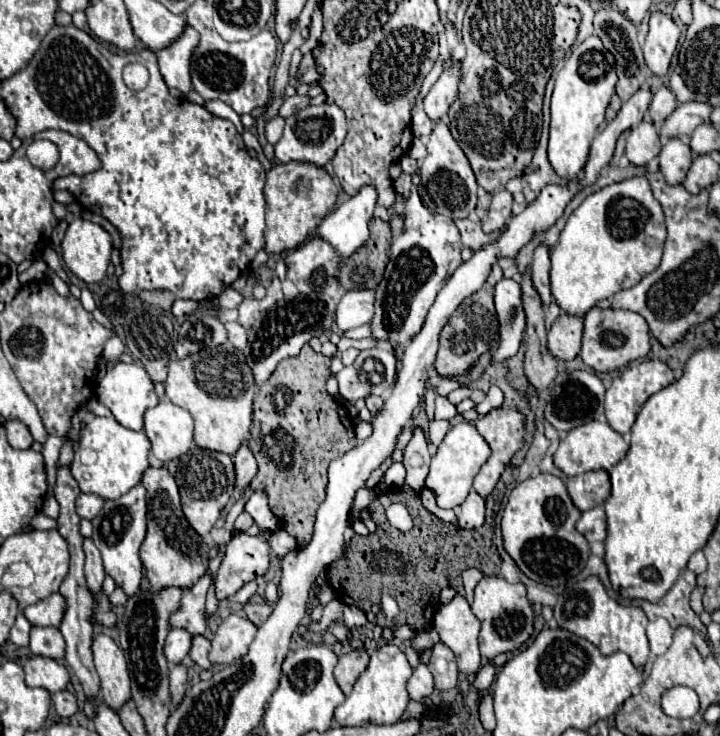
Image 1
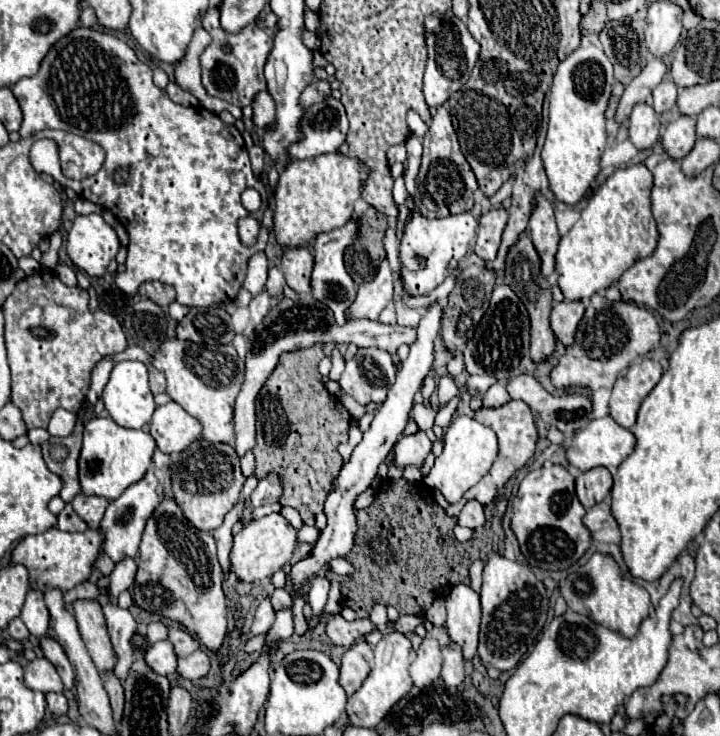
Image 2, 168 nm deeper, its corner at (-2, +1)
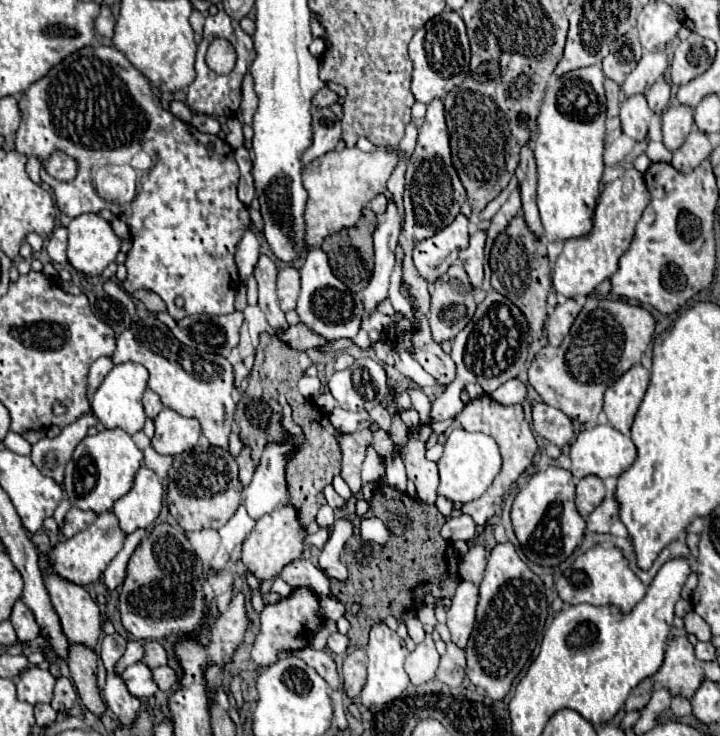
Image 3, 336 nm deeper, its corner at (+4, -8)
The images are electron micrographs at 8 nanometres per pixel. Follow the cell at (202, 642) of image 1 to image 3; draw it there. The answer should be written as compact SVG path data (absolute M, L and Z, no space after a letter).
M145 641L145 649L147 649L147 653L145 653L145 657L143 657L143 663L149 663L149 667L151 669L155 669L155 667L161 667L161 665L167 665L167 651L165 651L165 647L159 643L159 641Z

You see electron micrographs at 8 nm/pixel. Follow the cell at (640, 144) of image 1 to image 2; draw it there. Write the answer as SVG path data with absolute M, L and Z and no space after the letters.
M635 104L629 114L629 138L639 148L651 148L659 140L659 116L649 104Z

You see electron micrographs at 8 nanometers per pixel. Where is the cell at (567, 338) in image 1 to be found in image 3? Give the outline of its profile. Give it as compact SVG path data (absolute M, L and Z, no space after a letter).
M567 299L563 303L559 303L547 317L547 323L545 323L545 329L547 329L547 337L549 337L549 345L555 345L559 347L565 339L565 335L569 333L573 321L577 319L581 311L581 305L573 299Z

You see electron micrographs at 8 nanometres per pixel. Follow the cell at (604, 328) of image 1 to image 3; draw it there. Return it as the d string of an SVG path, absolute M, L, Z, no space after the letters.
M587 297L563 347L545 347L529 367L529 383L539 397L585 425L595 423L603 407L603 393L623 373L641 361L653 339L655 319L639 305Z

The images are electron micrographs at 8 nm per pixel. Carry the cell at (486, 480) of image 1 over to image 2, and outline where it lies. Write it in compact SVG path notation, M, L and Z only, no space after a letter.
M509 400L507 404L499 406L499 408L479 408L475 410L475 420L479 420L481 424L489 426L497 438L499 438L499 458L497 462L493 464L493 468L489 470L487 476L481 478L479 484L475 484L471 490L467 490L463 494L463 498L459 502L454 504L449 504L439 490L434 491L435 502L439 504L450 517L455 517L460 514L463 509L465 502L469 500L477 500L481 504L491 504L497 496L497 490L519 470L527 464L527 460L535 454L535 444L537 444L537 428L535 428L535 420L533 420L533 414L531 414L531 408L521 402L521 400Z

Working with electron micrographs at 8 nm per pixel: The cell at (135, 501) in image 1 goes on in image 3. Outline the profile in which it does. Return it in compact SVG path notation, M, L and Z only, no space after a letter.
M143 465L135 475L133 489L119 501L115 501L111 511L117 515L121 531L129 535L137 529L147 529L157 519L161 511L161 501L163 485L159 477Z

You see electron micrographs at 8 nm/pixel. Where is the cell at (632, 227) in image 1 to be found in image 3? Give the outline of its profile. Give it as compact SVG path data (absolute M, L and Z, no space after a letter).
M635 167L627 169L621 179L615 179L601 189L597 209L593 213L593 229L583 237L565 241L563 251L553 267L553 287L559 295L567 299L581 299L591 295L605 279L611 279L619 267L621 255L635 239L635 225L643 209L649 205L649 199L651 195L645 187L643 175Z

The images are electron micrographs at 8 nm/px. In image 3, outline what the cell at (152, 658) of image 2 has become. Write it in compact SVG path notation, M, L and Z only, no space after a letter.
M137 661L131 667L127 667L121 675L123 675L125 683L127 683L129 693L135 695L135 697L139 697L139 699L149 699L159 689L157 683L155 683L155 679L153 679L151 669L145 663L141 663L141 661Z

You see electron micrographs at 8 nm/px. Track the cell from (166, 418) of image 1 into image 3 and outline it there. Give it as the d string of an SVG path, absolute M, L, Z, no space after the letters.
M163 409L155 419L155 435L151 439L151 447L161 455L181 455L183 451L191 451L197 445L199 437L201 437L201 427L197 419L185 419L171 409Z

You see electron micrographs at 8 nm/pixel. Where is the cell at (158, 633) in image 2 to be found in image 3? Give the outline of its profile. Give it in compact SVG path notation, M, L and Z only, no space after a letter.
M129 641L127 651L125 651L121 663L117 663L117 671L125 671L125 667L141 661L143 655L145 655L145 645L141 641Z

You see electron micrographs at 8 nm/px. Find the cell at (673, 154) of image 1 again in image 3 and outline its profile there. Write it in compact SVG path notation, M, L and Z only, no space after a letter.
M671 105L669 109L663 111L661 119L663 119L663 145L669 151L677 151L693 129L693 111L689 107Z

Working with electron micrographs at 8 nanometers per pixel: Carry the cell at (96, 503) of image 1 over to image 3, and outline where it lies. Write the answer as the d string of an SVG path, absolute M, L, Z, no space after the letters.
M71 507L69 513L65 515L63 535L65 535L65 537L73 537L75 533L87 529L95 519L97 519L97 515L95 515L93 511L83 511L83 509L79 509L79 507Z

